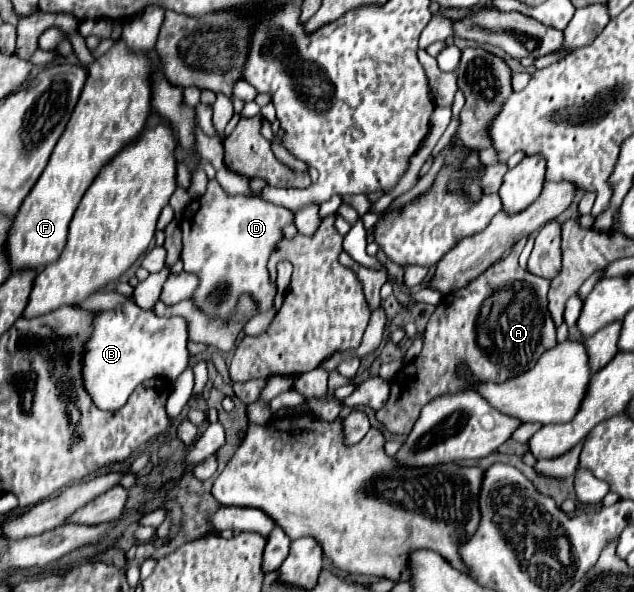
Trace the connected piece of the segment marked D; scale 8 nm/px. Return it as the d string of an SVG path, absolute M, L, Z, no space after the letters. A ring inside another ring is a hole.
M211 180L205 196L193 200L181 220L183 268L199 278L199 286L191 296L193 304L209 318L229 320L239 298L249 294L257 304L257 312L267 312L277 292L269 282L267 260L277 240L283 238L281 228L289 222L293 222L291 210L255 196L227 194L217 180Z

